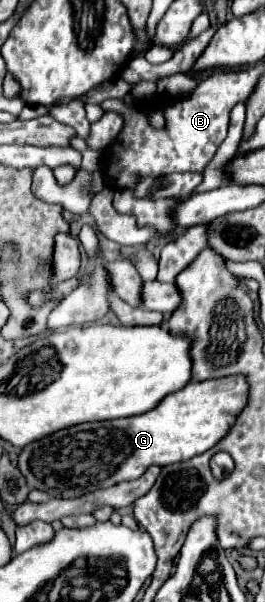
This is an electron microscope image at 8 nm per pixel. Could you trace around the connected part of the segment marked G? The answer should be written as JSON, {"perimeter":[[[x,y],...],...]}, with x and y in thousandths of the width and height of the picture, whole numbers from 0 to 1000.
{"perimeter":[[[872,623],[842,630],[789,630],[758,636],[706,636],[683,650],[638,653],[577,683],[426,696],[426,699],[374,699],[374,703],[306,703],[253,713],[230,713],[185,726],[162,726],[132,736],[109,736],[64,766],[79,789],[102,796],[109,809],[185,819],[208,829],[275,829],[328,822],[366,812],[426,809],[457,799],[525,796],[570,772],[623,776],[675,766],[706,766],[736,756],[774,752],[796,746],[826,729],[857,723],[887,693],[932,673],[932,636],[909,623]]]}

